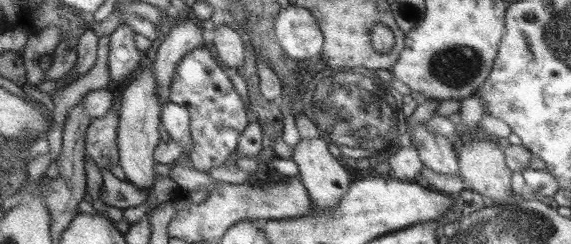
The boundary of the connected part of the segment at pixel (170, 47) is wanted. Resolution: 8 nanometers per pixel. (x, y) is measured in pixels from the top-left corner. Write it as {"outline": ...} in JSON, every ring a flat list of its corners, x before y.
{"outline":[[181,18,178,25,174,25,158,46,151,70,155,74,155,90,159,102,168,100,171,78,175,66,186,52,202,45,200,29,188,18]]}

